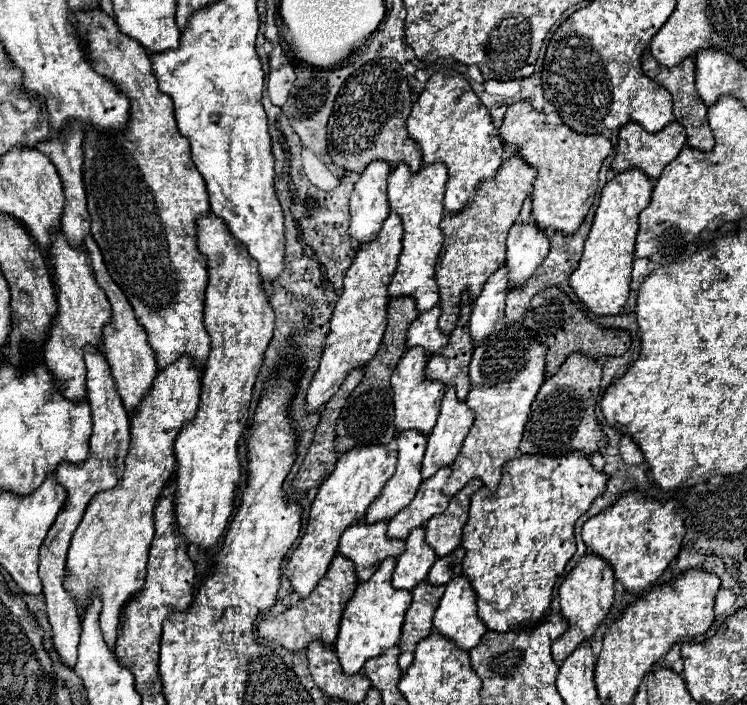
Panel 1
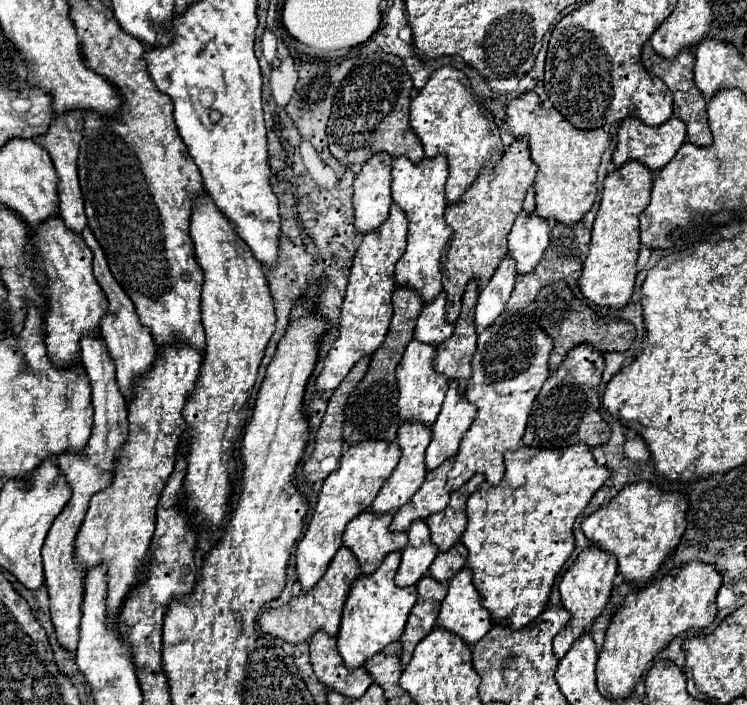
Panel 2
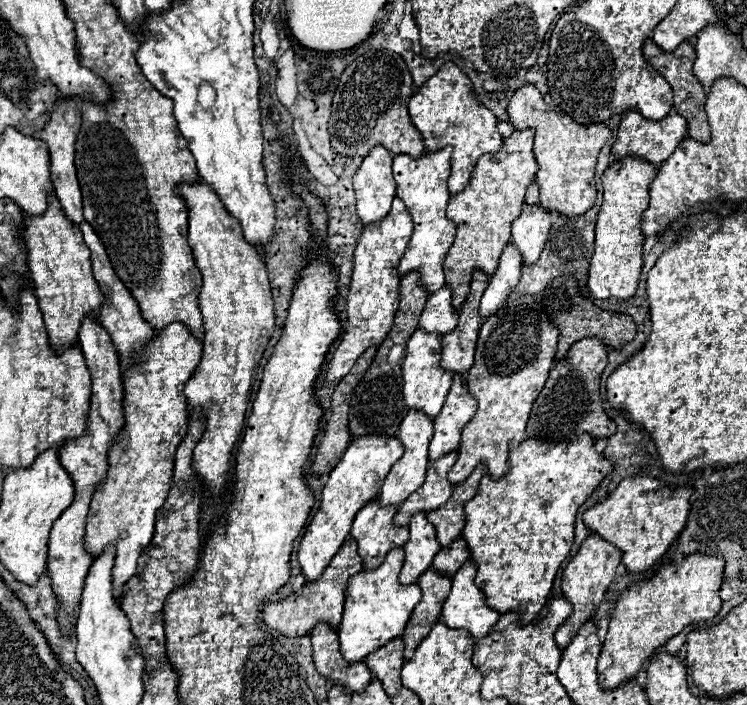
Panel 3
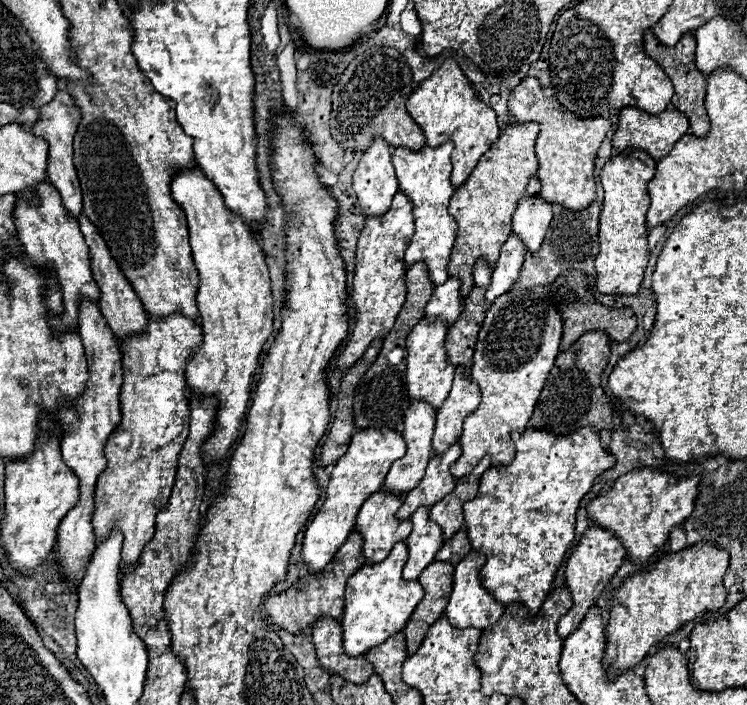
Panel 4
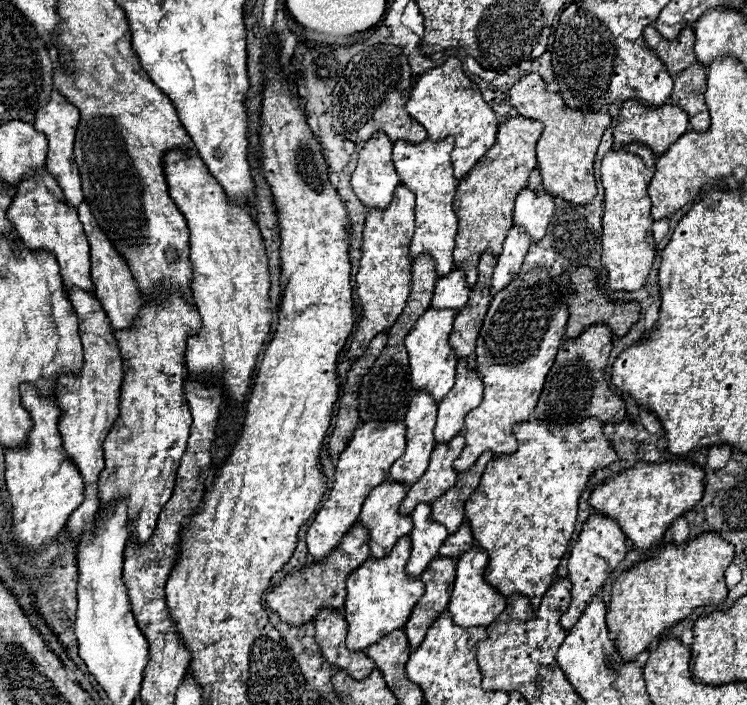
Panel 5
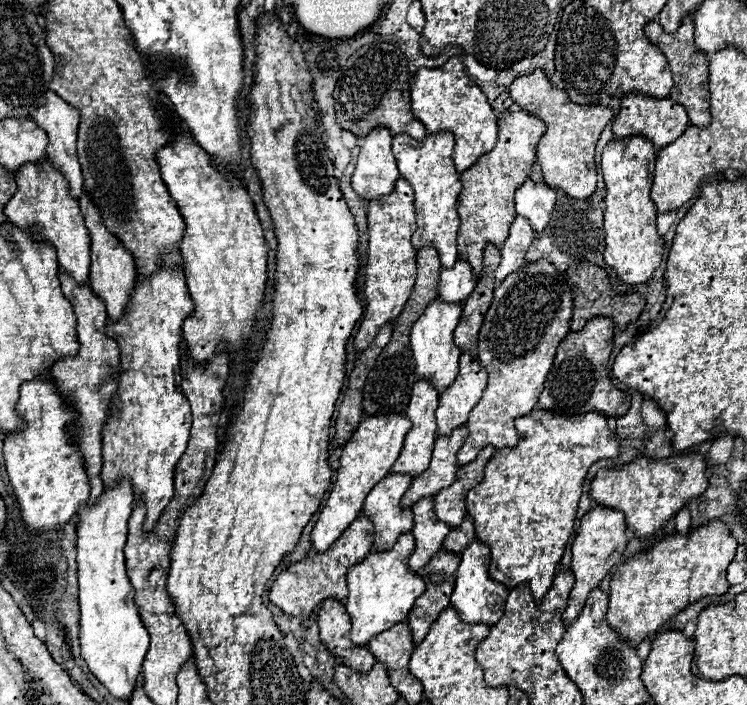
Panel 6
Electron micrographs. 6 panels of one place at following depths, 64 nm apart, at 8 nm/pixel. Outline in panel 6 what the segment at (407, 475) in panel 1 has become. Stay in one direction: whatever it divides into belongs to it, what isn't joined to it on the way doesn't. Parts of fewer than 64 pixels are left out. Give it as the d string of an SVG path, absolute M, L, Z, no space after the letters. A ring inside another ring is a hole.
M420 380L414 384L412 390L412 398L408 404L408 412L406 416L412 420L412 428L406 434L404 440L404 448L398 456L398 460L392 466L392 472L400 472L400 474L410 474L410 476L418 476L422 474L422 470L426 470L426 466L430 464L432 458L432 446L436 442L436 408L438 408L438 398L440 394L434 390L434 384L430 380Z

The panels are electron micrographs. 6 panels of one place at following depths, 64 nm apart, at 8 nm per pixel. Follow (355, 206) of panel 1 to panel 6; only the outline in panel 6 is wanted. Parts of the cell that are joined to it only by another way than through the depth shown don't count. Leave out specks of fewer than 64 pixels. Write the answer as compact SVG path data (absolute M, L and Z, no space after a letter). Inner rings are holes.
M376 126L360 148L352 188L366 200L378 200L390 194L400 172L392 154L392 134L386 126Z

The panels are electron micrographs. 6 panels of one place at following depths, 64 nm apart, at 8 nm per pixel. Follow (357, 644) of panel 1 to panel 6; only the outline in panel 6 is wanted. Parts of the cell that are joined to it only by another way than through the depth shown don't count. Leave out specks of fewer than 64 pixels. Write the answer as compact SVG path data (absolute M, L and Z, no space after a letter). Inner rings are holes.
M404 532L392 550L370 550L370 554L362 562L354 564L348 570L350 594L346 596L346 610L352 618L350 638L354 644L368 644L382 630L404 622L414 602L426 592L424 580L412 570L408 570L408 558L414 552L414 542L414 534Z

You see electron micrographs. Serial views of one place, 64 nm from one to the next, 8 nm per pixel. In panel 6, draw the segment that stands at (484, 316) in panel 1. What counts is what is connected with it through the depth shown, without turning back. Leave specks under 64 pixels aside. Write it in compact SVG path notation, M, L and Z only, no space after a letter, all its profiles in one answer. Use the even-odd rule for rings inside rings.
M516 216L510 226L510 234L502 246L502 262L496 268L496 282L502 282L508 274L512 274L524 264L524 256L532 240L534 230L530 228L530 222L522 216Z

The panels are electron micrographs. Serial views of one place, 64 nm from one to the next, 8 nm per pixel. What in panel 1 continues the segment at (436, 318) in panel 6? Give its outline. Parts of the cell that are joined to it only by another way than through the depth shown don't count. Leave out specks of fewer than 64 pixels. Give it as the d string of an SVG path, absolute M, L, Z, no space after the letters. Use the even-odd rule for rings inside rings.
M414 346L404 352L402 360L398 362L398 366L392 374L392 390L394 390L392 398L394 398L394 416L396 416L394 424L396 424L398 432L412 428L412 430L420 430L424 434L430 434L430 430L434 428L446 386L438 380L426 378L426 362L428 360L430 358L428 358L426 350L420 346Z

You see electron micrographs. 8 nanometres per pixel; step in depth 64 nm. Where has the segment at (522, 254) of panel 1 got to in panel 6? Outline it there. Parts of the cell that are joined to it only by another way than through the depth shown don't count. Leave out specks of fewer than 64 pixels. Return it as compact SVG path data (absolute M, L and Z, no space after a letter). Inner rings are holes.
M526 180L516 190L516 214L530 220L536 232L542 232L550 220L554 210L556 190L550 188L546 182Z

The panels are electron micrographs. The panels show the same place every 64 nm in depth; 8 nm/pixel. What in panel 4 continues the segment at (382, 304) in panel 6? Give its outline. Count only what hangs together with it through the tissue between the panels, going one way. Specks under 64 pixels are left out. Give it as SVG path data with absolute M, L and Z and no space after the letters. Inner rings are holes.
M398 192L392 200L392 206L382 216L366 218L362 234L358 238L356 250L356 272L352 282L352 306L354 306L354 330L352 336L338 356L336 366L340 370L348 370L370 346L374 338L386 336L396 316L406 300L406 268L404 268L404 252L414 234L414 216L412 202L404 192Z

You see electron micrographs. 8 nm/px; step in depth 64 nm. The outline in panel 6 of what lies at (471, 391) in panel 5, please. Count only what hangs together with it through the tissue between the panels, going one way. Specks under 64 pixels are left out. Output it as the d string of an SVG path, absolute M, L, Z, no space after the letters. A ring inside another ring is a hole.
M462 352L460 372L456 380L440 394L440 406L436 410L438 434L450 434L450 430L466 424L470 410L478 404L482 390L486 388L488 374L468 352Z

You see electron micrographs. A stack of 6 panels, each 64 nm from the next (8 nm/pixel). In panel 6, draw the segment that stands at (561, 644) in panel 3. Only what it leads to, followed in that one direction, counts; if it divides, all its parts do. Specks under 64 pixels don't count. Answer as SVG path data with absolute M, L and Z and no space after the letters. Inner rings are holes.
M598 504L582 516L578 534L574 538L574 544L572 544L572 566L570 568L576 576L576 582L574 582L572 592L570 592L568 606L562 614L566 626L580 614L590 590L594 586L600 586L600 582L604 580L608 570L622 560L622 554L626 550L626 542L628 542L628 538L626 538L626 518L624 518L622 512Z

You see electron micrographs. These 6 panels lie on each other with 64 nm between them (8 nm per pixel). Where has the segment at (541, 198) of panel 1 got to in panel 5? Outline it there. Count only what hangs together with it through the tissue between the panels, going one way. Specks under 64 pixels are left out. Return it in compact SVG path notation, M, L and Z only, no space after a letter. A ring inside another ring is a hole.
M528 74L520 78L510 88L510 104L518 110L518 114L540 120L544 124L544 132L536 144L538 168L542 172L544 190L552 196L562 196L566 202L582 204L590 202L596 194L594 180L594 156L598 142L604 130L610 126L612 118L604 112L580 112L562 102L558 92L548 92L546 82L540 74Z

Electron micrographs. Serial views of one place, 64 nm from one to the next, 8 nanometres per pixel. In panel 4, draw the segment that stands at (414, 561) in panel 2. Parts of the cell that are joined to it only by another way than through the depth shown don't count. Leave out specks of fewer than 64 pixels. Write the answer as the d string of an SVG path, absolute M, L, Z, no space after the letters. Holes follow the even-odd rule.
M420 506L412 518L412 534L406 538L408 544L408 562L402 570L404 580L418 580L418 576L422 574L422 570L434 562L436 552L442 548L444 544L444 536L442 536L442 528L434 522L430 522L428 518L428 508Z

